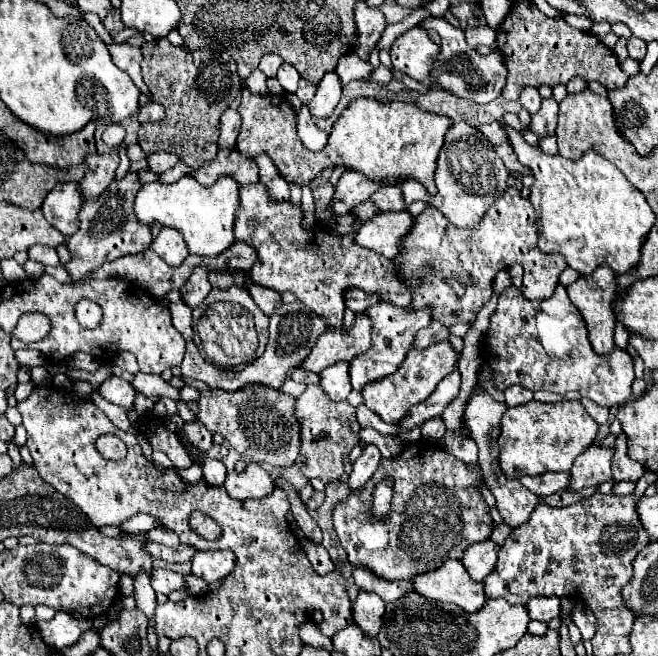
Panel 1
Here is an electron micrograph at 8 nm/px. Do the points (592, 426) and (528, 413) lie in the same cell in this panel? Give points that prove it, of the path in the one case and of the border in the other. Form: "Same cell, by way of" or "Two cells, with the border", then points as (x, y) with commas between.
Same cell, by way of (529, 426)

